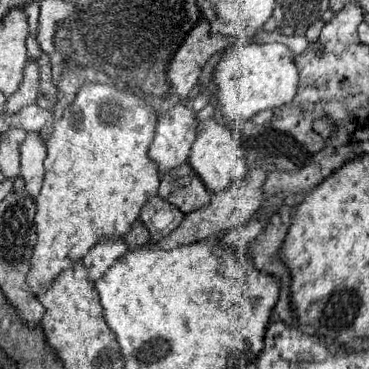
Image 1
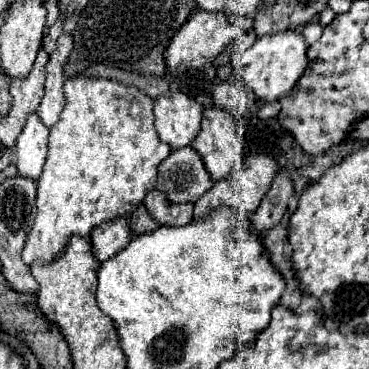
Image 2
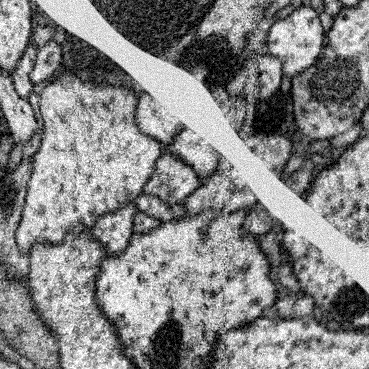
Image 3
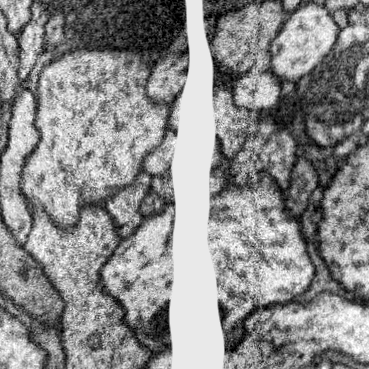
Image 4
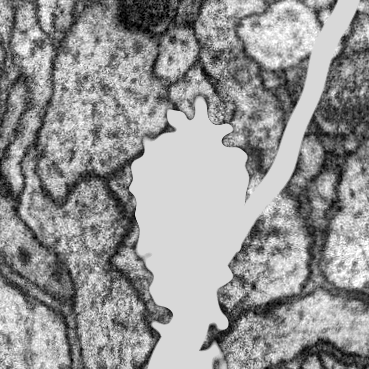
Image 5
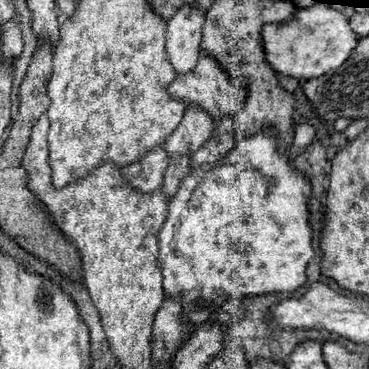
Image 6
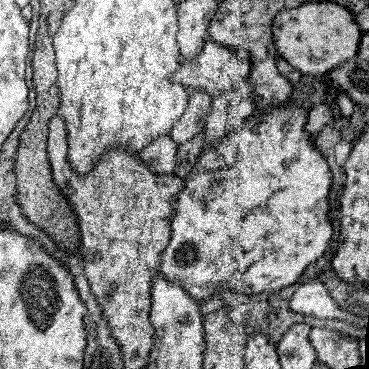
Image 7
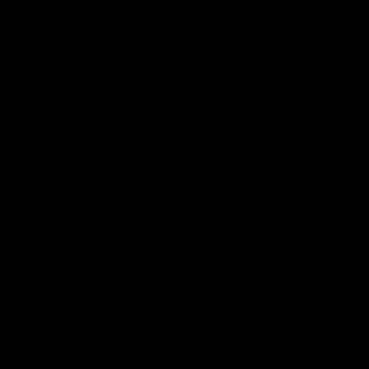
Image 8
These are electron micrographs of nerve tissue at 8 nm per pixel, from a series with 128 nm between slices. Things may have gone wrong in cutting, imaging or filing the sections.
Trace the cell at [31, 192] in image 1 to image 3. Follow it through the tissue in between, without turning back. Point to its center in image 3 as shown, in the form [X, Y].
[19, 112]

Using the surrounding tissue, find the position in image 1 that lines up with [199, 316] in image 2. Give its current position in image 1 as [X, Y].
[201, 312]

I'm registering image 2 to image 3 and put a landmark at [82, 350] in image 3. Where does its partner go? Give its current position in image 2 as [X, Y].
[96, 337]

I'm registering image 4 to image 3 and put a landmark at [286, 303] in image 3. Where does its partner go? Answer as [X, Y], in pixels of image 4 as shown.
[317, 292]

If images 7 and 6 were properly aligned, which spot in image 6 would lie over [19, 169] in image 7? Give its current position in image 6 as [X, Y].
[5, 169]

